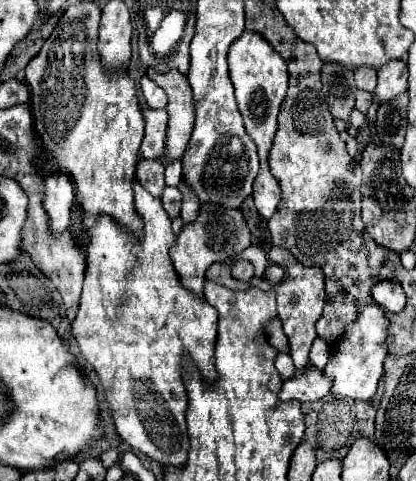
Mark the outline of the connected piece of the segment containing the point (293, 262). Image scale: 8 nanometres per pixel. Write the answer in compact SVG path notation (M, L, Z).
M272 246L268 260L272 264L278 264L284 268L282 282L278 286L274 286L274 290L278 294L278 318L282 320L284 334L290 340L290 356L294 360L294 366L302 370L308 366L308 352L310 352L314 338L318 336L316 334L316 322L322 316L322 308L324 308L324 300L326 300L324 272L318 266L312 266L312 268L302 266L288 250L276 248L276 246Z

